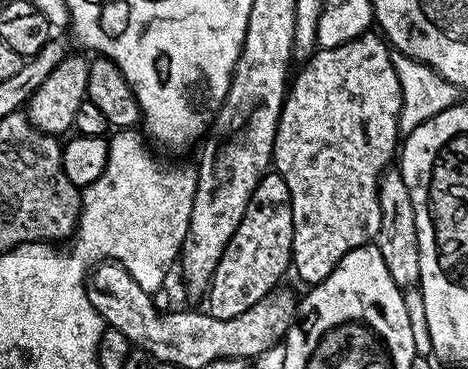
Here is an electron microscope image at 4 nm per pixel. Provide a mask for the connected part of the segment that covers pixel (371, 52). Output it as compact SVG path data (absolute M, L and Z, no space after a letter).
M365 34L353 40L347 40L342 46L320 48L313 51L312 55L299 65L300 73L297 76L295 73L291 77L284 97L284 105L280 111L280 121L276 127L274 150L272 151L272 164L275 171L279 172L280 177L286 182L286 190L290 194L290 206L292 207L292 262L290 268L293 273L296 271L297 278L305 280L305 285L308 286L321 284L336 269L338 262L342 262L342 258L346 254L350 254L350 250L365 247L375 237L380 225L380 207L378 206L376 189L382 173L391 165L388 163L391 160L393 163L394 153L398 148L396 136L401 135L398 118L400 117L402 92L398 76L392 66L393 55L390 53L389 45L379 35L376 35L377 37L372 35Z

